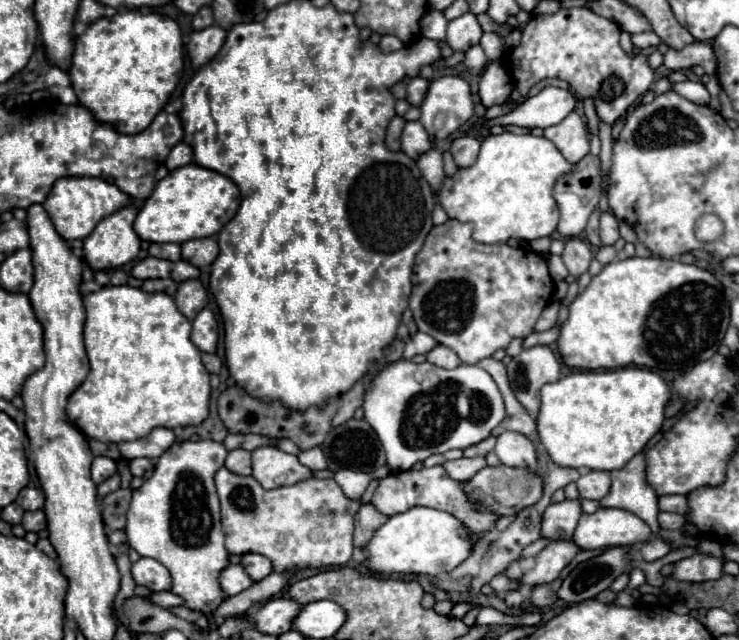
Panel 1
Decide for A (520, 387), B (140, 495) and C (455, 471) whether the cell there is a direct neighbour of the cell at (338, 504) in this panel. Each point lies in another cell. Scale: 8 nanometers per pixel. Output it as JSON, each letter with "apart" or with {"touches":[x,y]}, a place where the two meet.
{"A":"apart","B":{"touches":[220,509]},"C":"apart"}

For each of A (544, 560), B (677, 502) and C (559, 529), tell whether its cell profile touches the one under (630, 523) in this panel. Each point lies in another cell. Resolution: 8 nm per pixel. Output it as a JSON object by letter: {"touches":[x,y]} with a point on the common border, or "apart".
{"A":{"touches":[576,544]},"B":"apart","C":{"touches":[576,526]}}

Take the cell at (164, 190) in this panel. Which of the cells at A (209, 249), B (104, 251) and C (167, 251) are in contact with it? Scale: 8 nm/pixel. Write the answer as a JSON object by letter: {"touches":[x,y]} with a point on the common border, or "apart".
{"A":{"touches":[198,238]},"B":{"touches":[133,223]},"C":{"touches":[166,242]}}

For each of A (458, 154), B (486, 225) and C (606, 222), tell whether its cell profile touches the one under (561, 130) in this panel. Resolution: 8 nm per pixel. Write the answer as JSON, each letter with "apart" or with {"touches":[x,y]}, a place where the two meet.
{"A":"apart","B":{"touches":[558,150]},"C":"apart"}

